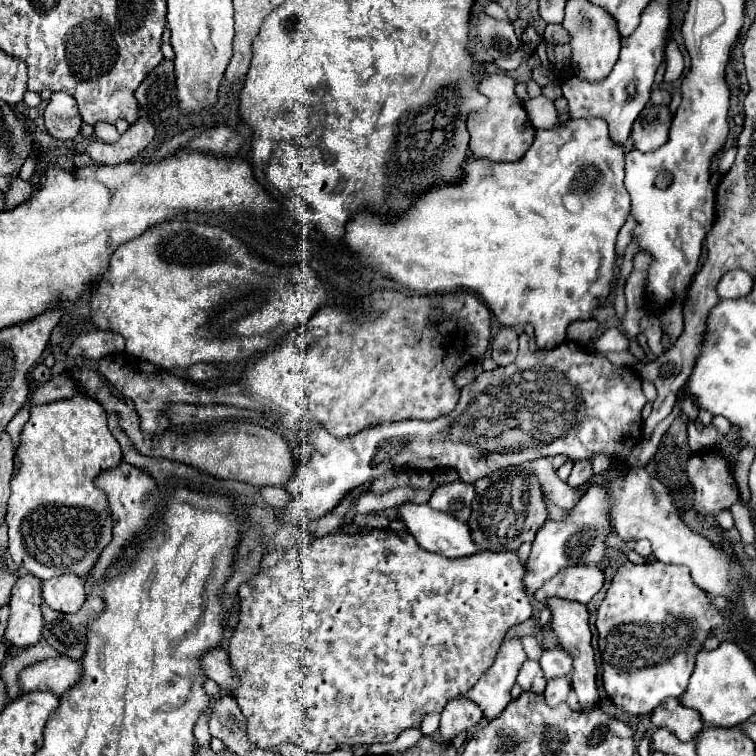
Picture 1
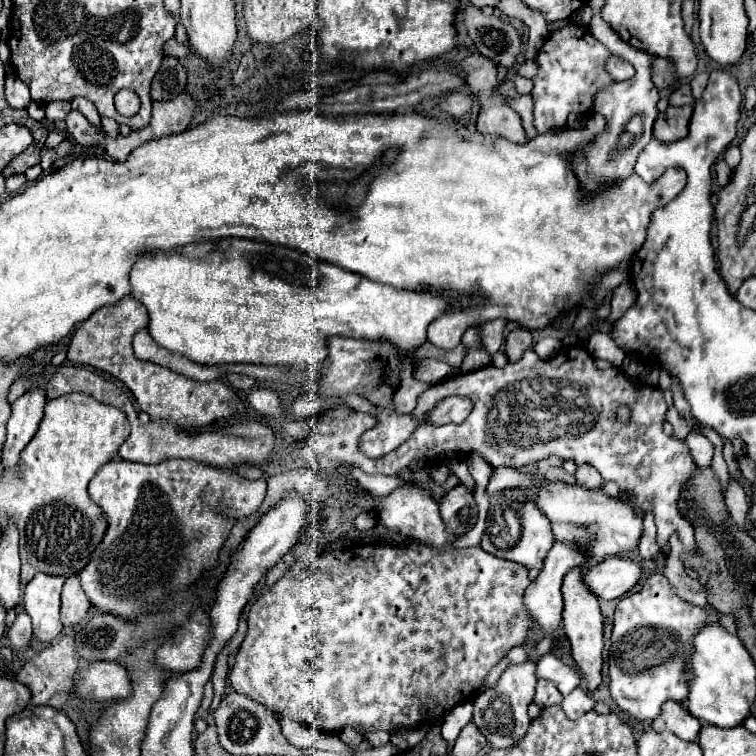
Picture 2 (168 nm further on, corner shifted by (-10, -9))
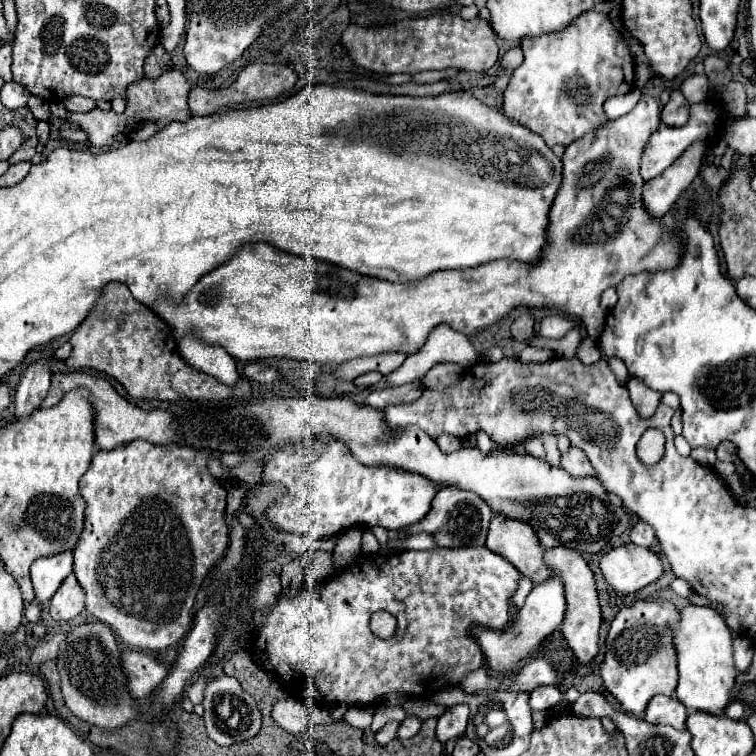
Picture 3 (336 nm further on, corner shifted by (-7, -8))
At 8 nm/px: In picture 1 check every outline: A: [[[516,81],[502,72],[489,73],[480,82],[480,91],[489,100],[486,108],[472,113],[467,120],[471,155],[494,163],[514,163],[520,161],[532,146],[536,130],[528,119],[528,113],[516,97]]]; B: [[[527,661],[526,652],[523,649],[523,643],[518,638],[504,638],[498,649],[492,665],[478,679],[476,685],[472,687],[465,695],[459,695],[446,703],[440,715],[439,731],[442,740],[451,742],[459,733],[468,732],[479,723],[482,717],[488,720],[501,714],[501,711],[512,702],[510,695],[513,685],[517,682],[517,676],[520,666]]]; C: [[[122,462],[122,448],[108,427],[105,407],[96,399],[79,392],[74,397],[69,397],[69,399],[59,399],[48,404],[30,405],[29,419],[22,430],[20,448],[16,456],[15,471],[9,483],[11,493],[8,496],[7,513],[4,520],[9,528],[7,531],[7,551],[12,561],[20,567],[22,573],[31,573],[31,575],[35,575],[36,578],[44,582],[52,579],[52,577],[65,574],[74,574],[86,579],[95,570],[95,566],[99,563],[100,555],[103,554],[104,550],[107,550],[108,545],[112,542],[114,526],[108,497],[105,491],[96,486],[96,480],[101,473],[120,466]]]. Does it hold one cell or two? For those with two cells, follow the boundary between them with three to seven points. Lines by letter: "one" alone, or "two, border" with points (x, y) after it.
A: one
B: two, border (464, 695), (479, 707), (483, 715)
C: one

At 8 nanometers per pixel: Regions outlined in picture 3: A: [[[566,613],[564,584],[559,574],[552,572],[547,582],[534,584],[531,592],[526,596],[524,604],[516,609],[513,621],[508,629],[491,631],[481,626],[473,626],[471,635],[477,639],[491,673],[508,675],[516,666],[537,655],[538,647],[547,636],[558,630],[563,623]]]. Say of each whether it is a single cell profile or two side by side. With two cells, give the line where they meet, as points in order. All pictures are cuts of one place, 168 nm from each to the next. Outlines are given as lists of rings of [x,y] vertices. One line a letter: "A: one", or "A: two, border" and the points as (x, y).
A: one

